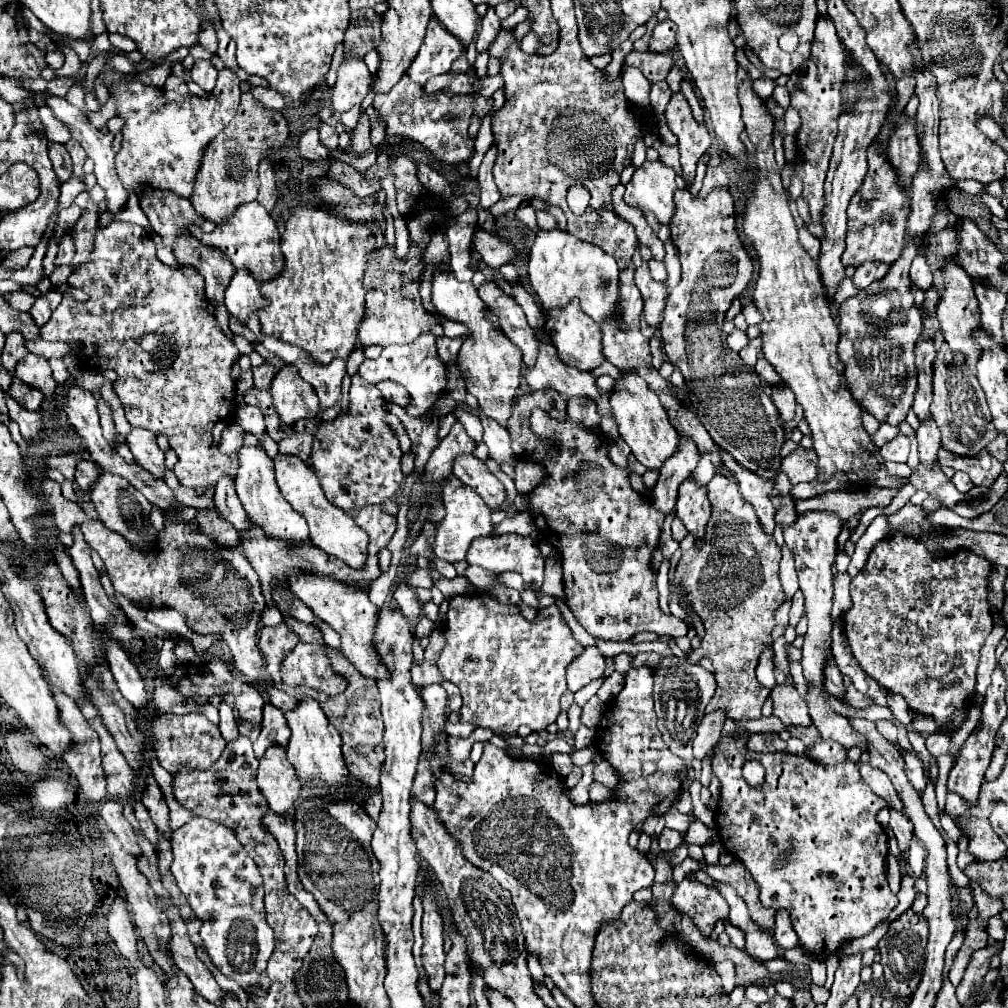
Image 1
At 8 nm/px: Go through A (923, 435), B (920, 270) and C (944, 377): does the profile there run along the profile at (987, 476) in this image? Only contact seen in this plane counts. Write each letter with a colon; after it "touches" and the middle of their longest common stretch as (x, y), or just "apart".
A: touches (938, 455)
B: apart
C: touches (961, 455)

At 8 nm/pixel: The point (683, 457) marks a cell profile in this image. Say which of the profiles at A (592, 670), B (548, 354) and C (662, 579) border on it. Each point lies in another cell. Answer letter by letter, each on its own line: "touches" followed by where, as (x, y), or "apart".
A: apart
B: apart
C: apart

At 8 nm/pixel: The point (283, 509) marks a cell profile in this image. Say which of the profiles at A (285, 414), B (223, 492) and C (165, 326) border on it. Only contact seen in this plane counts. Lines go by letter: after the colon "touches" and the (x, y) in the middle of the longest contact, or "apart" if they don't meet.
A: apart
B: touches (241, 503)
C: touches (238, 465)

